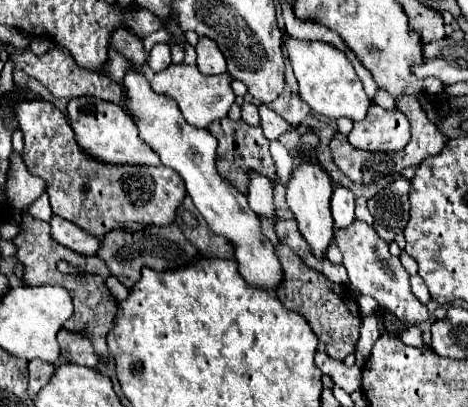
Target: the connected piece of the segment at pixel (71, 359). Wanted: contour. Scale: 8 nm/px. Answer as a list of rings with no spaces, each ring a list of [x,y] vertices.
[[[62,329],[58,333],[58,343],[62,349],[62,359],[68,363],[76,363],[76,365],[86,365],[86,367],[96,367],[100,357],[94,351],[90,339],[80,333],[80,331],[66,331]]]

